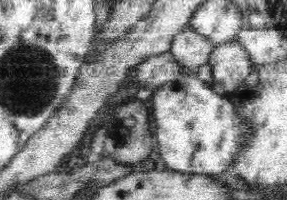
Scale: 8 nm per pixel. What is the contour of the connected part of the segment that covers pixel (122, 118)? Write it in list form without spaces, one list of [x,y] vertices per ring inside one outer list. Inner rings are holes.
[[[130,100],[123,106],[120,106],[110,120],[102,128],[96,130],[92,138],[92,152],[103,154],[104,157],[110,157],[112,160],[127,165],[134,165],[145,159],[148,159],[152,152],[152,132],[150,123],[150,110],[144,106],[140,100]]]

